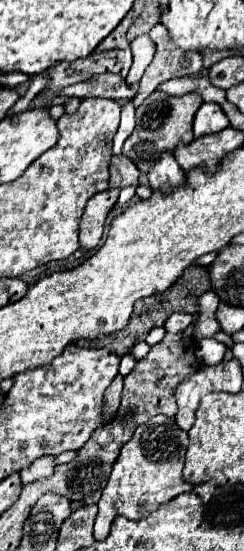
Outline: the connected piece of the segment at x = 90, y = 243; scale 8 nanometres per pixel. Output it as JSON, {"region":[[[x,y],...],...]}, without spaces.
{"region":[[[107,189],[107,191],[93,195],[87,201],[83,217],[81,217],[81,227],[79,227],[81,249],[93,249],[99,245],[105,217],[113,209],[117,197],[119,197],[119,189]]]}

